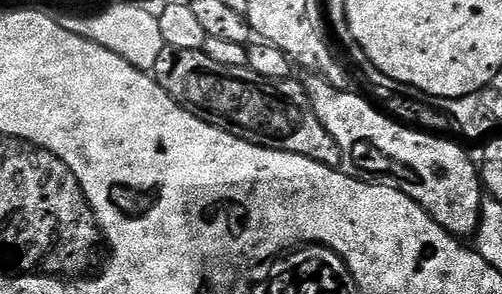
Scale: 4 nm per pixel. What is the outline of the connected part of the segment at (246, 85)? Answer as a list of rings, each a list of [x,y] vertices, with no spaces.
[[[165,47],[162,57],[158,57],[154,78],[176,103],[181,103],[202,121],[234,137],[259,147],[310,157],[310,161],[318,161],[327,167],[341,166],[338,141],[334,141],[334,137],[326,133],[326,125],[318,121],[318,113],[314,113],[314,105],[310,105],[310,97],[299,78],[258,77],[258,73],[249,67],[218,65],[218,61],[210,61],[210,57],[206,57],[204,50],[173,47]]]

